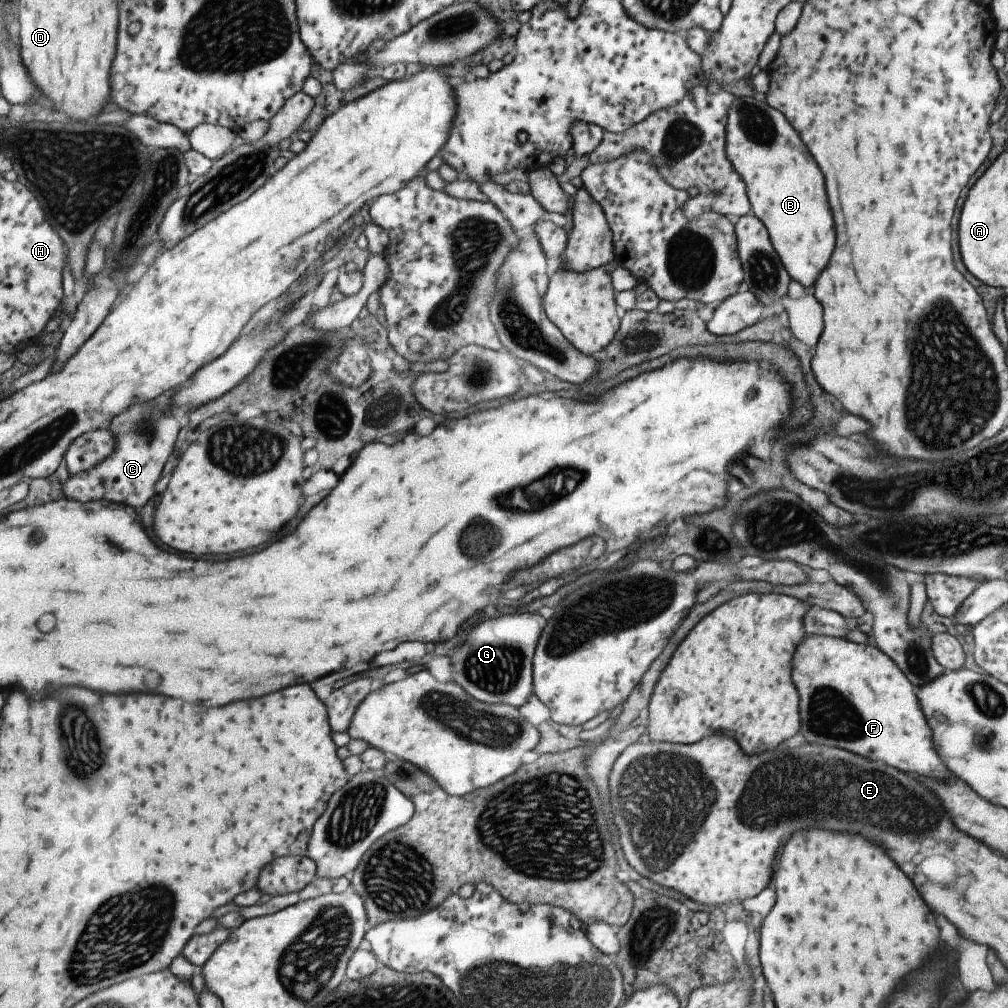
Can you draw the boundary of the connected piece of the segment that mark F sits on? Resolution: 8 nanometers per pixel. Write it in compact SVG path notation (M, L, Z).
M821 634L805 635L792 652L790 660L791 682L798 694L800 714L798 732L810 745L833 746L853 752L857 756L885 762L905 774L923 776L949 776L943 762L931 746L931 730L921 718L914 688L895 663L877 647L856 644L845 638Z

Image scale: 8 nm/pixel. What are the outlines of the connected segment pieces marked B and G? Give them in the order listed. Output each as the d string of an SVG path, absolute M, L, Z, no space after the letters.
M737 88L734 101L726 112L724 155L731 168L741 177L751 212L763 223L771 246L785 272L801 286L811 286L815 276L825 268L833 250L833 220L827 208L823 176L809 156L807 148L793 132L785 117L766 102L757 101L742 88Z
M511 614L475 626L451 656L454 680L471 698L485 704L518 707L532 694L532 656L545 620L539 614Z

